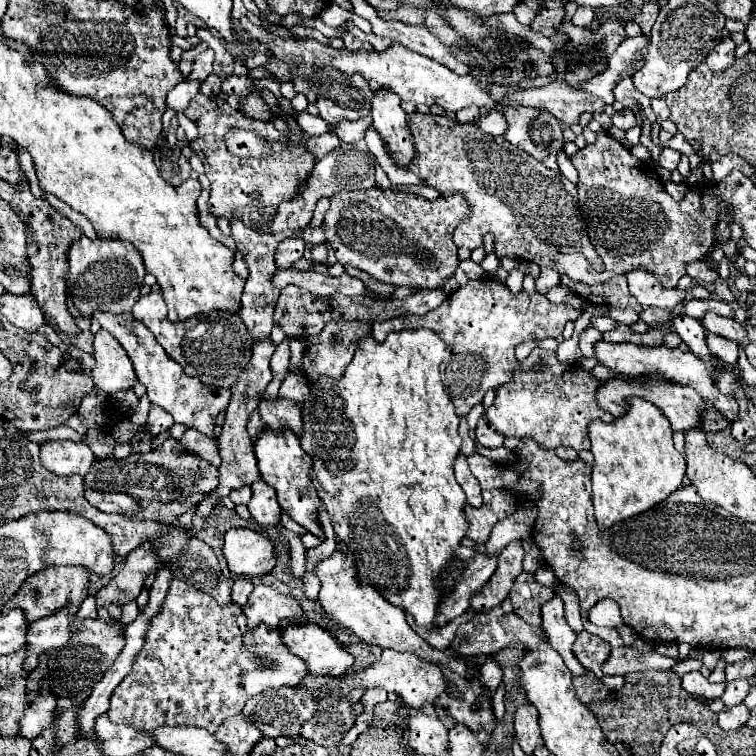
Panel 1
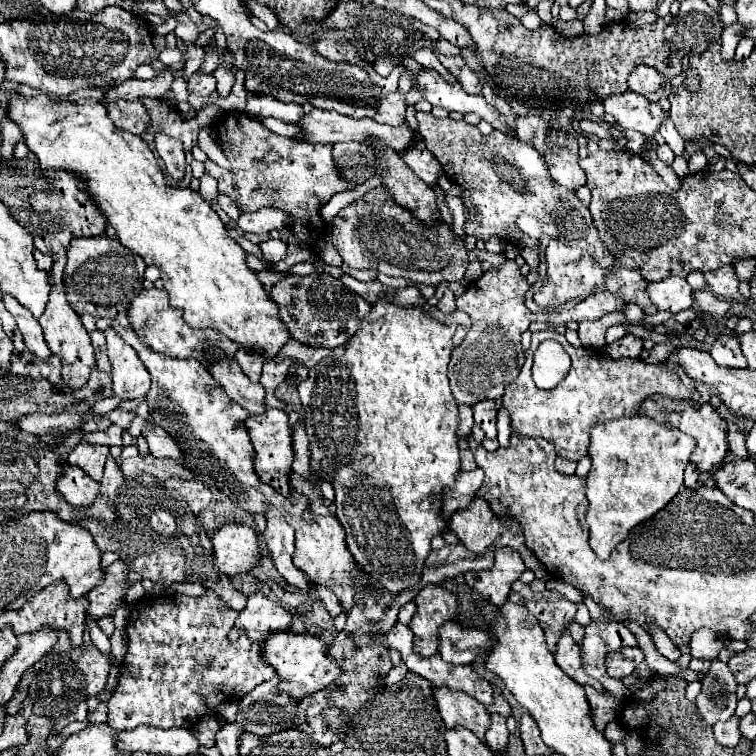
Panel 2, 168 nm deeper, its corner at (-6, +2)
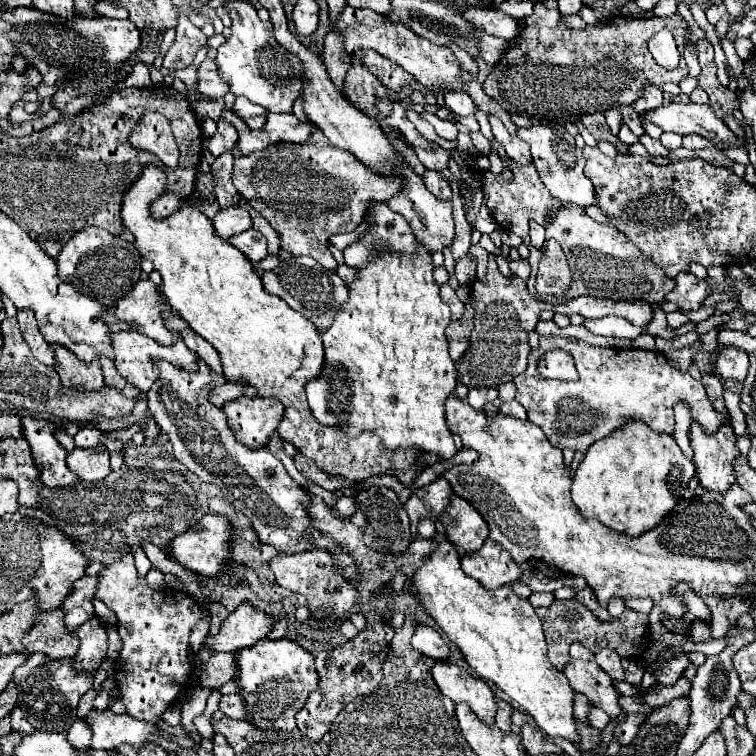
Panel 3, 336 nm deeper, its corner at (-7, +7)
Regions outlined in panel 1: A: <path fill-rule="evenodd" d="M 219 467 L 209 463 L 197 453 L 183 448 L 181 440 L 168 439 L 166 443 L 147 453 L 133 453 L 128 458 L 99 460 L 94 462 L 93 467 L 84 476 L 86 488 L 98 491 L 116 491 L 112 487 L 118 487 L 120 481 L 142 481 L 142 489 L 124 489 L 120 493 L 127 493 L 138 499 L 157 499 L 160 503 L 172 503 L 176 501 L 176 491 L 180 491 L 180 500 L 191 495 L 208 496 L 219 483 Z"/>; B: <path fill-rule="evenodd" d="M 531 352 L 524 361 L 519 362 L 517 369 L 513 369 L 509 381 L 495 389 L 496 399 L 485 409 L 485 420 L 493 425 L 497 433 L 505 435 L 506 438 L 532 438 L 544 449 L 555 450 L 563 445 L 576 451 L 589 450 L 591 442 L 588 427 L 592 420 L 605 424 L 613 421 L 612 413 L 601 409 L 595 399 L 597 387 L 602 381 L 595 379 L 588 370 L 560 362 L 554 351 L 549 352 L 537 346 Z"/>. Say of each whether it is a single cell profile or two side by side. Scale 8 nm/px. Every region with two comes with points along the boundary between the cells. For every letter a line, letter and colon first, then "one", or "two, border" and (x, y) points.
A: one
B: one

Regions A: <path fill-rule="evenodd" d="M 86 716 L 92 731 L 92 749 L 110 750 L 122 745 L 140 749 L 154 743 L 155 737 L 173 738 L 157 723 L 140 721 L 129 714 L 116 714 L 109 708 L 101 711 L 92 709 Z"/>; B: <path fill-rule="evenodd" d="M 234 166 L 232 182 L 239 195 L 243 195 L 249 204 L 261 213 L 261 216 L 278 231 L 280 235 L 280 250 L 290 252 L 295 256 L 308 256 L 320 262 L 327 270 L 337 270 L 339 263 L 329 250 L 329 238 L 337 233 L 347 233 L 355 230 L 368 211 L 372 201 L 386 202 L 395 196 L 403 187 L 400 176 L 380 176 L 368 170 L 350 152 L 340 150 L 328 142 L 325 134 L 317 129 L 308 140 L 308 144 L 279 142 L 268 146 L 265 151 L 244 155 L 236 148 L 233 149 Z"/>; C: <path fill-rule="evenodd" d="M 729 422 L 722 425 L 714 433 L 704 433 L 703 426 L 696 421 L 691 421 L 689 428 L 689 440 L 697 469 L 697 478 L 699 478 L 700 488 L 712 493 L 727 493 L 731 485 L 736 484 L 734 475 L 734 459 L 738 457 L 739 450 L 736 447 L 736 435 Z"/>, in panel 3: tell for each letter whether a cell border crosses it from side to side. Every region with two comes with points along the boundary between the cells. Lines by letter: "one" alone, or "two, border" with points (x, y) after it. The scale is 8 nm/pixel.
A: one
B: one
C: one

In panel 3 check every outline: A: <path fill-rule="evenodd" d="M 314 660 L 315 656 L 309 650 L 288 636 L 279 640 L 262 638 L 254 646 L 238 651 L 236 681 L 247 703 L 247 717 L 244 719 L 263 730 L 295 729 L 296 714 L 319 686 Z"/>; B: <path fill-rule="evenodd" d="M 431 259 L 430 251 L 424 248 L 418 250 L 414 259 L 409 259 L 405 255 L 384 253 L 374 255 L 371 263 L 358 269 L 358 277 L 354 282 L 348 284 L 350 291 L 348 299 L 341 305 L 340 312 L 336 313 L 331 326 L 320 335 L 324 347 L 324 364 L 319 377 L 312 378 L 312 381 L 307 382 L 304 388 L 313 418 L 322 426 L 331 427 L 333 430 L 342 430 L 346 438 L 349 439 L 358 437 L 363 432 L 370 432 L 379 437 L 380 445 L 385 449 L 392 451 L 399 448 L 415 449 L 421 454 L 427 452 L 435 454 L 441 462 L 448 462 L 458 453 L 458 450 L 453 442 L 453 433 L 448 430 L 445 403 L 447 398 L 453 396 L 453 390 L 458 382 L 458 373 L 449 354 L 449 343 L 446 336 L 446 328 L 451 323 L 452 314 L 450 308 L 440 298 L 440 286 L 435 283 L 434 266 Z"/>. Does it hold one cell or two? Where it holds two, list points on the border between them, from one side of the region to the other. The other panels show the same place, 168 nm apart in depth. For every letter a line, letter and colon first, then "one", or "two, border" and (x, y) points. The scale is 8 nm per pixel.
A: one
B: one

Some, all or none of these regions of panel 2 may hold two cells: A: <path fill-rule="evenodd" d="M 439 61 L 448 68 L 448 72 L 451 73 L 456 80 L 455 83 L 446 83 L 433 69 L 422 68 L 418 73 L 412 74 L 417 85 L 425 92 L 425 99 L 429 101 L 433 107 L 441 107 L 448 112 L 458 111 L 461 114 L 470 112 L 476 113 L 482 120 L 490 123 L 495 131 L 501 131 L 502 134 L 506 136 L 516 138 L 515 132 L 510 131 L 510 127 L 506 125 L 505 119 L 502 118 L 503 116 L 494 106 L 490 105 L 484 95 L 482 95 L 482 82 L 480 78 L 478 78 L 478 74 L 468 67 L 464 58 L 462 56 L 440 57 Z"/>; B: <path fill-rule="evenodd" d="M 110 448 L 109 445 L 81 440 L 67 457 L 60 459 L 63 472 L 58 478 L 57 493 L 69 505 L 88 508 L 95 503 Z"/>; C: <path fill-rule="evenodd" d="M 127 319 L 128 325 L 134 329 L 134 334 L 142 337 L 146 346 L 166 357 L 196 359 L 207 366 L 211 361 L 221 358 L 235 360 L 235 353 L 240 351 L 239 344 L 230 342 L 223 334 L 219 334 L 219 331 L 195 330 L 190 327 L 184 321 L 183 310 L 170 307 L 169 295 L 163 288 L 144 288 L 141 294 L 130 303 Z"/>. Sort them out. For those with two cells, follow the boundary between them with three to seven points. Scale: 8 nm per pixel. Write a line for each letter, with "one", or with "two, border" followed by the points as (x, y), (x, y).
A: two, border (456, 80), (467, 93), (481, 94)
B: two, border (64, 458), (69, 464), (79, 466), (98, 482)
C: one

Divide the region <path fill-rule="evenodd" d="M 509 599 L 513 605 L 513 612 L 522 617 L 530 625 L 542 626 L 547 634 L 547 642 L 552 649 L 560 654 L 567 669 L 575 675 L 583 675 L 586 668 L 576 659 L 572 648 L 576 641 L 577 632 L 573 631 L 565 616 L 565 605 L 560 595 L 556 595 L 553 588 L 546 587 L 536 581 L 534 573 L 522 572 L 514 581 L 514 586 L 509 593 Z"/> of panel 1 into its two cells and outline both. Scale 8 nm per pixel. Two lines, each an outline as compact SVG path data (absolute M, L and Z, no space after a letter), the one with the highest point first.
M522 572L514 581L509 593L513 612L530 625L541 626L541 607L555 595L553 588L536 581L534 573Z
M555 594L542 604L541 626L546 631L548 644L560 654L573 676L586 673L586 668L572 652L577 632L573 631L566 621L565 605L560 595Z

